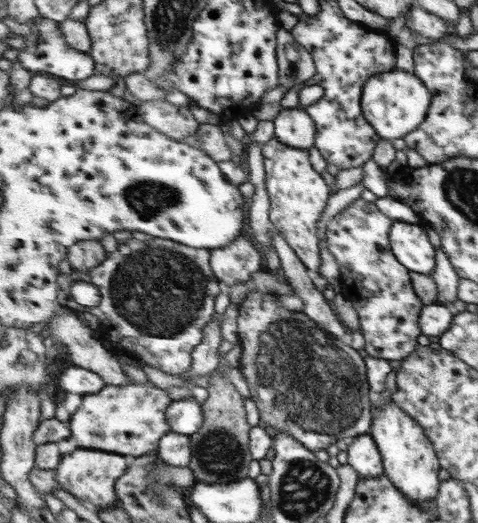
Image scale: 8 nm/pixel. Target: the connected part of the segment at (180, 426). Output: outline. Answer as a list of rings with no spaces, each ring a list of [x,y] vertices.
[[[193,398],[172,401],[167,408],[167,420],[171,431],[190,436],[198,433],[205,420],[201,405]]]

